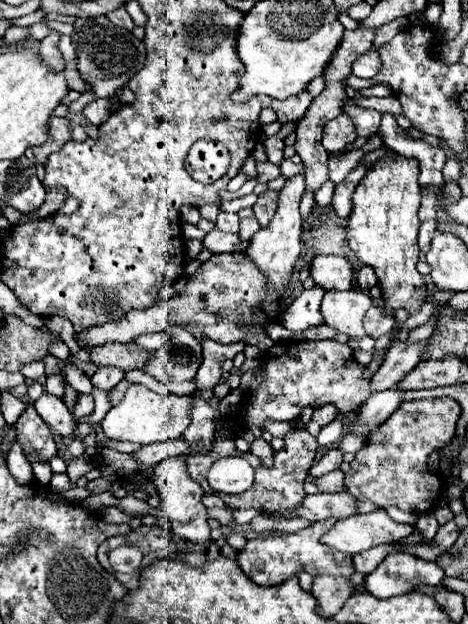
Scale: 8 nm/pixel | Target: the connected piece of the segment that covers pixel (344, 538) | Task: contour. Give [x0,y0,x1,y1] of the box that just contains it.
[320,509,414,555]

